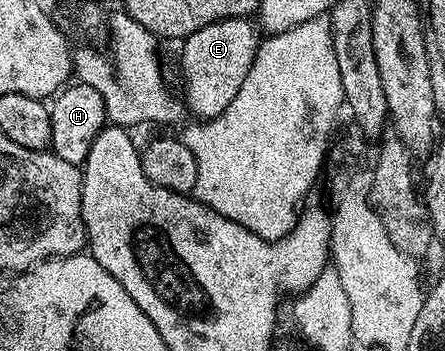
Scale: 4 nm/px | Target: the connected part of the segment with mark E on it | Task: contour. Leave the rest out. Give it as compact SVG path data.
M231 17L210 23L183 38L180 49L180 73L184 76L182 101L196 119L222 115L238 95L238 87L250 75L256 49L262 40L257 26L247 17Z

